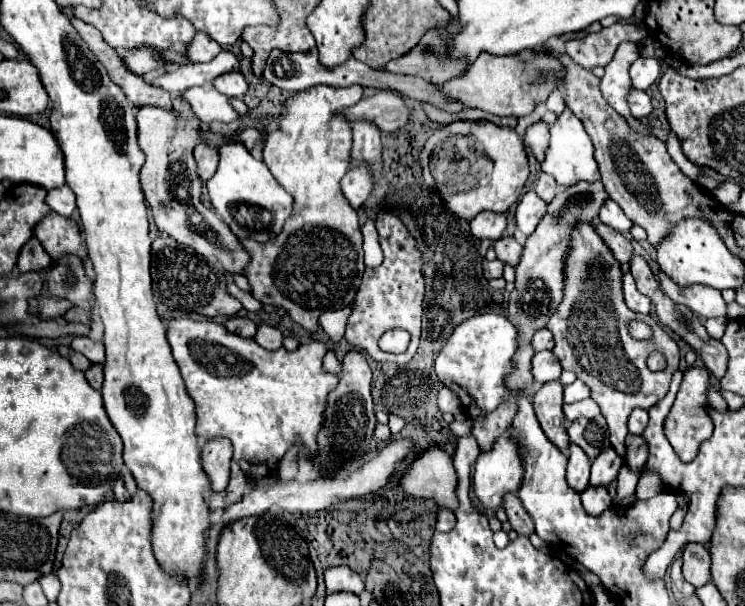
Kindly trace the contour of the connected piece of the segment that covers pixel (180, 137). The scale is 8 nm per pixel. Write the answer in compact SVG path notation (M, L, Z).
M173 95L171 111L155 109L151 105L137 111L139 147L147 155L141 169L141 187L159 231L165 231L169 237L193 247L205 257L215 257L231 275L243 275L251 257L243 251L241 241L231 233L231 229L201 203L203 181L199 181L193 157L193 149L199 143L199 123L197 115L193 115L191 107L187 107L179 95Z

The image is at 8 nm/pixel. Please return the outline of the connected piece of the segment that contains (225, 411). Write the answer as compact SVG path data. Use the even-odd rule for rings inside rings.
M179 317L179 319L167 319L165 325L167 325L167 339L169 339L169 345L171 345L171 349L173 349L175 363L177 363L179 369L181 369L181 375L183 375L183 379L185 379L185 383L187 383L189 395L191 395L191 397L195 399L195 403L197 403L197 429L195 429L195 431L197 431L199 437L205 437L205 439L227 437L227 439L231 439L231 443L233 443L233 447L235 447L235 451L233 451L233 461L237 461L239 467L243 469L243 473L245 473L251 481L255 481L255 483L259 483L261 479L265 479L269 473L275 473L275 471L279 469L281 459L285 457L285 453L287 453L295 443L301 443L301 451L299 451L299 455L297 455L297 461L301 461L301 459L315 459L315 457L317 457L317 453L319 453L319 447L317 447L317 433L323 429L323 423L325 423L325 403L327 403L327 395L329 395L329 391L333 391L333 389L337 387L337 383L339 383L339 375L333 375L333 373L329 373L329 371L323 369L323 357L325 357L325 353L329 351L329 349L325 347L325 343L321 343L321 341L309 341L309 343L299 345L295 351L287 351L285 347L281 347L281 349L277 349L277 351L267 351L267 349L263 349L261 345L257 345L253 339L243 339L243 337L239 337L239 335L233 335L231 331L225 329L223 323L215 323L215 321L209 321L209 319L207 319L207 321L193 321L193 319L183 319L183 317Z

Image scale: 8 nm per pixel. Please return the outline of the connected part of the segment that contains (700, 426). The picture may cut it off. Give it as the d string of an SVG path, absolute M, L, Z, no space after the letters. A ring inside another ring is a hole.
M691 367L685 371L681 389L677 393L677 399L665 419L665 435L675 449L677 455L681 455L683 461L691 461L697 455L699 445L713 435L713 421L711 421L711 407L707 401L707 387L709 387L709 373L705 367Z

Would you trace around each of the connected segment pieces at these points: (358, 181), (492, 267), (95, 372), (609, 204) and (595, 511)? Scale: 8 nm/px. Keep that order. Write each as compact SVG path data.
M359 165L355 169L349 169L345 173L345 177L341 179L343 195L347 197L347 201L355 209L365 203L365 199L373 191L373 185L375 185L375 179L371 177L371 171L367 165Z
M495 259L495 261L485 261L483 263L483 273L485 273L485 279L495 279L495 277L501 277L503 275L503 267L505 263Z
M93 365L87 373L85 373L85 377L87 377L87 381L89 381L89 385L93 387L93 389L101 389L101 385L103 385L103 369L99 367L99 365Z
M607 199L603 203L603 207L599 211L599 219L601 219L601 223L613 227L619 233L629 233L629 229L633 227L631 219L627 219L627 215L623 215L623 209L611 199Z
M587 487L583 493L581 493L581 499L583 499L583 507L587 513L591 515L601 515L607 507L611 507L611 497L607 493L605 487Z

